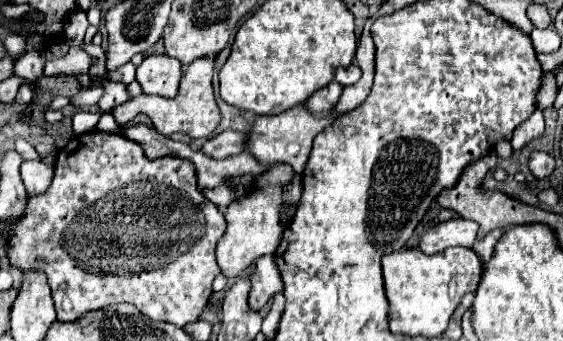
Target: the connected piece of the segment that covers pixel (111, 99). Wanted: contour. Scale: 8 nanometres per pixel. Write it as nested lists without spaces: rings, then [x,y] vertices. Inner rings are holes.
[[[106,82],[106,84],[104,84],[104,96],[102,96],[102,100],[98,102],[98,106],[100,106],[102,112],[108,112],[108,110],[112,110],[114,106],[118,106],[118,104],[122,104],[122,102],[126,102],[126,100],[130,100],[130,96],[128,96],[124,84]]]

